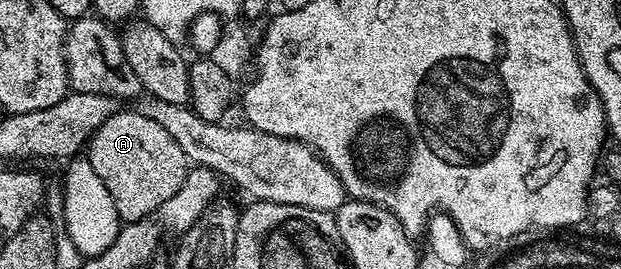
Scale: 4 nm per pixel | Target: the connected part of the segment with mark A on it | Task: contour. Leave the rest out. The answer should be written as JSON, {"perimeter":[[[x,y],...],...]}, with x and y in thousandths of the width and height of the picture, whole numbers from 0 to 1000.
{"perimeter":[[[221,413],[184,420],[151,502],[137,554],[137,591],[156,636],[163,680],[182,725],[193,825],[235,822],[298,680],[304,602],[298,561],[285,546],[279,502],[259,457]]]}

